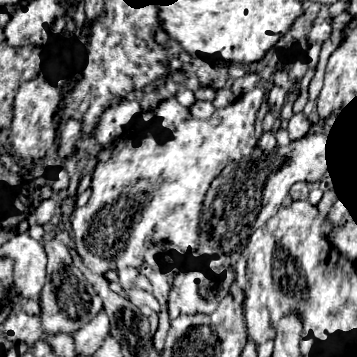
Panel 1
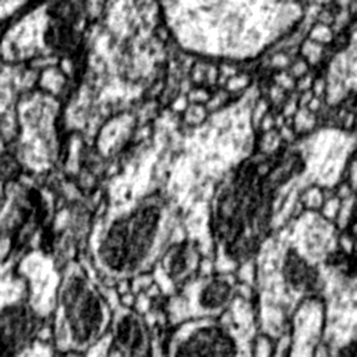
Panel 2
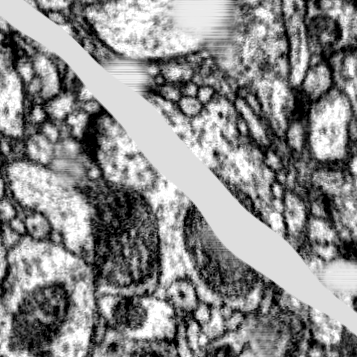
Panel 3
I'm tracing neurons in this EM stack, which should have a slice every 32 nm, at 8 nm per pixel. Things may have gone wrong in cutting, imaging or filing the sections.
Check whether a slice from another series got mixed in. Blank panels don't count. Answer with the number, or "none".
none

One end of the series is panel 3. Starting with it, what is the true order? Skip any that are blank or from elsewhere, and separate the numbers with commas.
3, 1, 2

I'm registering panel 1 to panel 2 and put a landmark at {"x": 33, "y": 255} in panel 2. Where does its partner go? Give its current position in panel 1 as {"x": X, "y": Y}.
{"x": 21, "y": 236}

